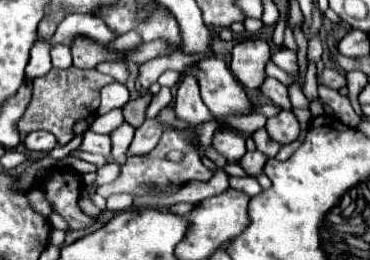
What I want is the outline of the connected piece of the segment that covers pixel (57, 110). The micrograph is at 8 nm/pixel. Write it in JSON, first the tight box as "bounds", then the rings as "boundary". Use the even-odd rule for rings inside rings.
{"bounds":[17,66,111,144],"boundary":[[[73,66],[67,70],[53,68],[45,76],[33,78],[33,98],[17,124],[19,132],[29,134],[33,130],[47,130],[55,134],[59,144],[67,144],[73,138],[73,124],[81,118],[95,114],[95,110],[99,108],[99,90],[111,82],[111,76],[101,74],[95,68],[79,70]]]}

